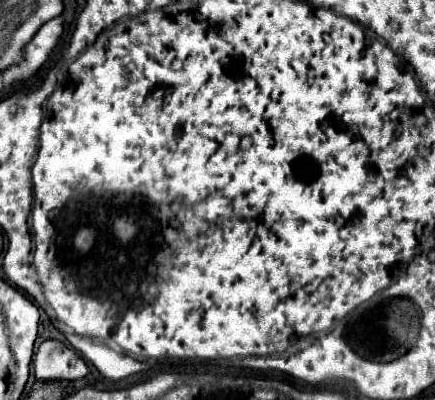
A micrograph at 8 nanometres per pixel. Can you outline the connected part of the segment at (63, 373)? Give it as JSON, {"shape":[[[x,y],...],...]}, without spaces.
{"shape":[[[45,340],[35,354],[35,376],[41,380],[77,380],[87,374],[85,360],[59,340]]]}

